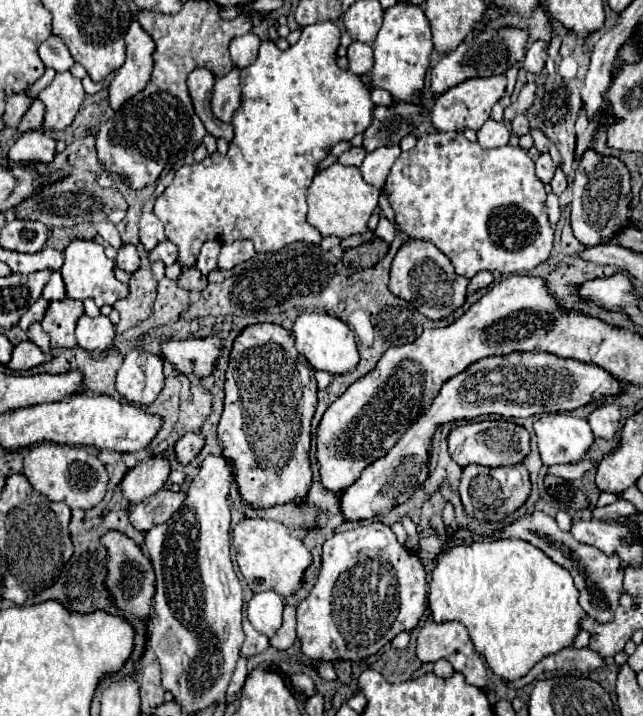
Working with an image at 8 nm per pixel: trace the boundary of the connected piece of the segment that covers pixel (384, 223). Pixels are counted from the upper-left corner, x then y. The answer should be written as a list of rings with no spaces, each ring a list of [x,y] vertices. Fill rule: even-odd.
[[[381,216],[381,218],[379,218],[379,224],[377,224],[377,228],[375,228],[375,236],[383,238],[387,244],[391,244],[391,240],[393,240],[393,236],[395,236],[395,226],[393,226],[393,222],[387,220],[385,216]]]

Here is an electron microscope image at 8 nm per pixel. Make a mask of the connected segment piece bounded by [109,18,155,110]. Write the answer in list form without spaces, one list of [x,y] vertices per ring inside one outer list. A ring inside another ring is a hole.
[[[133,18],[129,32],[125,36],[125,64],[115,72],[115,78],[109,86],[109,102],[113,110],[119,110],[125,100],[135,96],[145,88],[153,70],[153,52],[155,42],[141,28],[137,18]]]

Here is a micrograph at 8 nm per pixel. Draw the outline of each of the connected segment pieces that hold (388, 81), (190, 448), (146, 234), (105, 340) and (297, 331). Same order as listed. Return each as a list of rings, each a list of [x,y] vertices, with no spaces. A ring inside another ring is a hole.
[[[397,4],[389,10],[385,10],[385,20],[383,26],[377,34],[377,40],[372,44],[375,52],[375,66],[369,72],[373,78],[375,88],[389,90],[395,100],[419,100],[423,84],[425,84],[425,74],[429,70],[429,58],[433,52],[433,42],[431,42],[431,30],[429,22],[419,6],[413,4]],[[403,46],[415,46],[415,62],[409,58],[407,50]]]
[[[189,432],[189,434],[185,434],[183,438],[177,440],[175,456],[177,456],[181,466],[187,466],[189,462],[193,462],[193,458],[197,458],[201,448],[203,448],[203,436],[199,432],[197,434]]]
[[[145,208],[143,214],[141,214],[141,220],[139,220],[139,238],[141,238],[141,244],[143,244],[143,248],[147,252],[153,250],[163,240],[167,240],[165,232],[163,232],[163,222],[153,214],[151,208]]]
[[[81,316],[75,328],[75,336],[77,336],[77,344],[85,350],[91,352],[105,352],[115,338],[115,324],[107,318],[107,316],[97,316],[97,318],[89,318],[89,316]]]
[[[303,312],[303,314],[297,316],[291,332],[293,332],[293,338],[295,338],[297,350],[307,358],[307,362],[315,370],[327,370],[331,374],[345,374],[349,370],[353,370],[359,362],[359,352],[357,352],[353,330],[337,316]]]

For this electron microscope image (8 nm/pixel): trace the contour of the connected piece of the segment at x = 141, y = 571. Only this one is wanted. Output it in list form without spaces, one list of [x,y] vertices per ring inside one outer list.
[[[111,530],[101,538],[103,546],[109,552],[109,562],[107,562],[107,590],[109,594],[115,598],[117,608],[121,614],[135,614],[141,618],[147,618],[151,612],[151,600],[155,596],[155,574],[153,574],[153,566],[149,562],[149,558],[143,554],[143,550],[125,534]]]

